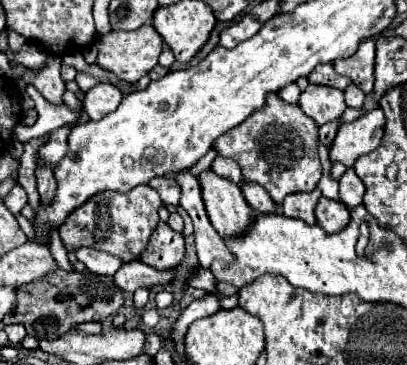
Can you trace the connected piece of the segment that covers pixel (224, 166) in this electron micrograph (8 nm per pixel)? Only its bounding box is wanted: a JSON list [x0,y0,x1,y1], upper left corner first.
[213,157,241,183]

